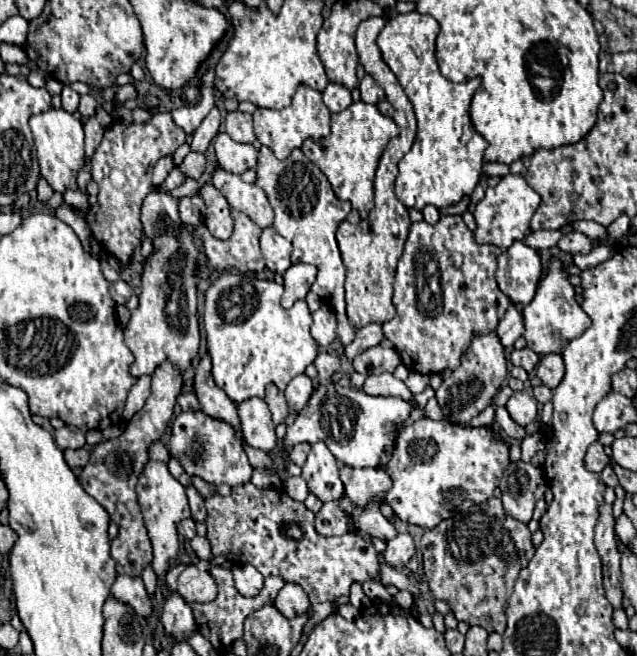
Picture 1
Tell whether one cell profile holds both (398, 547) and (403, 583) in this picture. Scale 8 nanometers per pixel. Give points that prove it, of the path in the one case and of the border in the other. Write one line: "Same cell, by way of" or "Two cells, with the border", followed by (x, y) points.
Two cells, with the border (382, 559), (386, 563), (388, 563), (388, 565), (394, 567), (394, 569), (397, 569), (399, 571), (406, 571)

